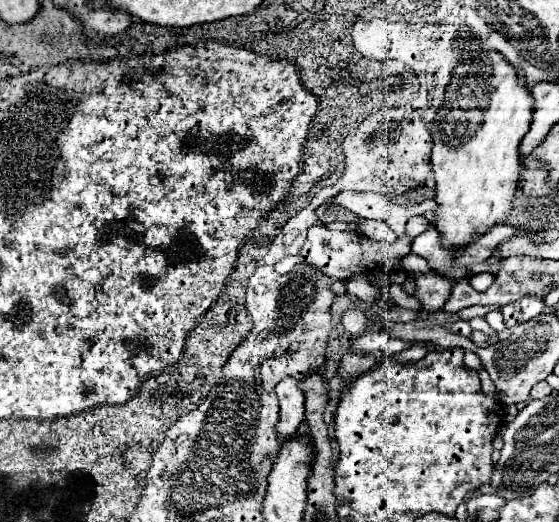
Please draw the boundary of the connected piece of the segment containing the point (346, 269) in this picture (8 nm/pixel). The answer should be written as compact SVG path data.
M422 215L411 217L406 224L406 234L404 238L398 238L393 244L388 244L384 241L373 241L356 234L356 232L334 232L334 230L328 230L324 226L312 226L308 228L308 236L306 236L306 242L300 250L298 256L288 256L284 260L280 260L276 264L276 272L290 272L298 262L306 262L306 264L312 264L316 268L320 268L322 272L326 272L328 276L336 276L336 278L350 278L358 272L364 272L364 270L373 269L375 267L382 267L389 263L393 263L400 260L404 256L411 252L412 240L422 234L424 230L428 230L430 222L428 222Z

